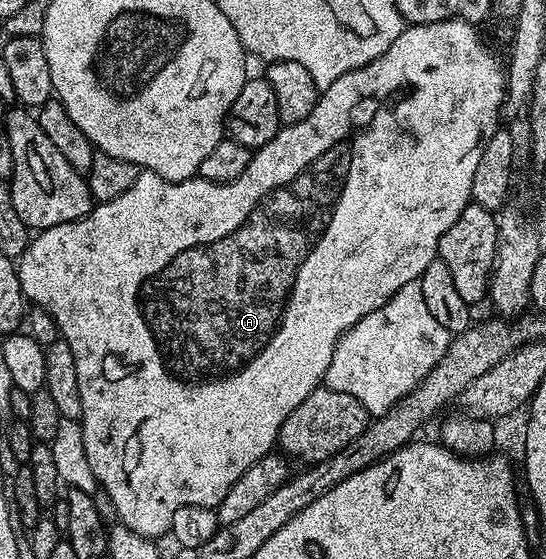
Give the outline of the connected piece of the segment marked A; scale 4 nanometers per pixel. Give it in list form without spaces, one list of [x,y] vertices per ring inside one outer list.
[[[442,20],[432,24],[413,24],[404,27],[403,32],[397,34],[397,38],[393,38],[390,46],[383,50],[381,58],[373,58],[373,62],[369,62],[357,70],[349,70],[349,74],[341,74],[341,78],[337,78],[337,82],[333,82],[333,86],[322,89],[317,106],[313,106],[309,118],[305,118],[296,124],[280,127],[279,132],[268,144],[254,149],[249,166],[245,166],[245,174],[241,174],[241,178],[237,178],[228,184],[218,184],[198,178],[166,180],[152,172],[140,171],[137,182],[133,182],[133,186],[129,186],[129,190],[125,190],[125,194],[121,194],[121,198],[113,198],[104,204],[96,203],[91,211],[86,216],[82,216],[80,220],[42,229],[36,235],[39,237],[36,240],[34,237],[28,243],[23,255],[17,260],[21,290],[24,297],[32,305],[45,309],[56,320],[60,337],[69,346],[69,350],[73,350],[73,358],[77,362],[77,386],[81,386],[81,410],[83,411],[81,423],[85,455],[98,487],[105,494],[109,494],[109,498],[113,498],[118,523],[129,526],[129,530],[133,530],[142,536],[160,538],[159,536],[166,537],[168,535],[173,522],[173,514],[177,514],[177,510],[181,510],[181,506],[205,506],[206,508],[218,509],[219,504],[225,498],[225,494],[229,494],[233,482],[237,482],[237,478],[241,478],[241,474],[245,474],[245,470],[249,470],[249,466],[253,466],[253,462],[257,462],[262,456],[268,455],[276,447],[279,431],[285,422],[285,418],[289,418],[289,414],[293,414],[293,410],[297,410],[297,406],[301,406],[301,402],[305,402],[305,398],[309,398],[309,394],[313,394],[313,390],[323,384],[323,376],[329,370],[329,362],[333,362],[333,350],[343,333],[348,332],[365,314],[373,314],[373,310],[385,306],[385,302],[389,302],[389,298],[393,298],[393,294],[397,294],[397,290],[401,290],[401,286],[418,280],[425,270],[425,266],[429,266],[429,262],[437,259],[439,243],[445,234],[445,230],[449,230],[449,226],[453,226],[453,222],[457,222],[457,218],[461,218],[461,210],[465,210],[467,205],[472,203],[473,174],[477,174],[477,162],[481,162],[481,154],[485,154],[485,146],[489,142],[489,138],[493,138],[493,134],[500,131],[501,128],[499,116],[501,120],[501,109],[504,107],[507,94],[505,64],[503,60],[499,61],[495,57],[494,50],[479,37],[479,31],[480,29],[476,25],[468,24],[466,20]]]

